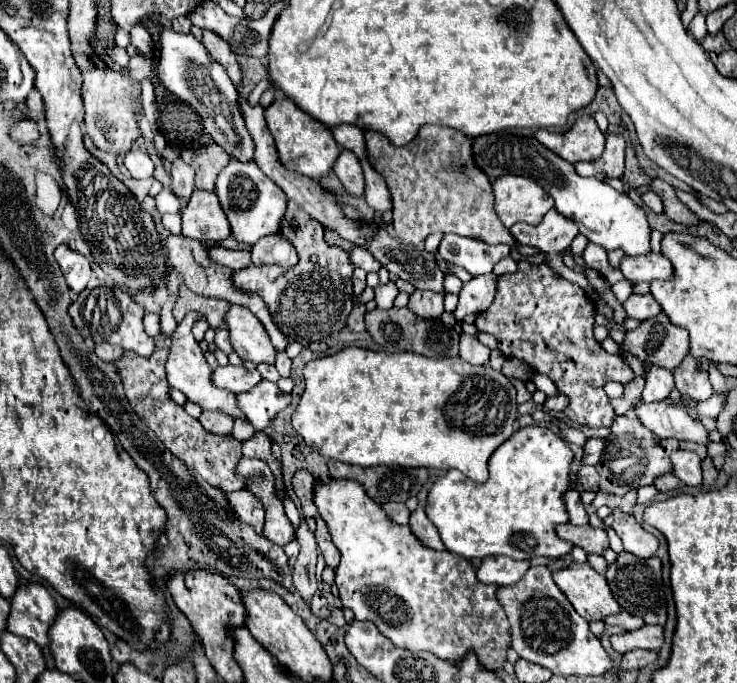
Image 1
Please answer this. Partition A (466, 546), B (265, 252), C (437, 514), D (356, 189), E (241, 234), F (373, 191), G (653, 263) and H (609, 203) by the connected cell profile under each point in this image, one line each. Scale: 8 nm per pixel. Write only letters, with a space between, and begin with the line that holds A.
A C
B
D
E
F
G
H

